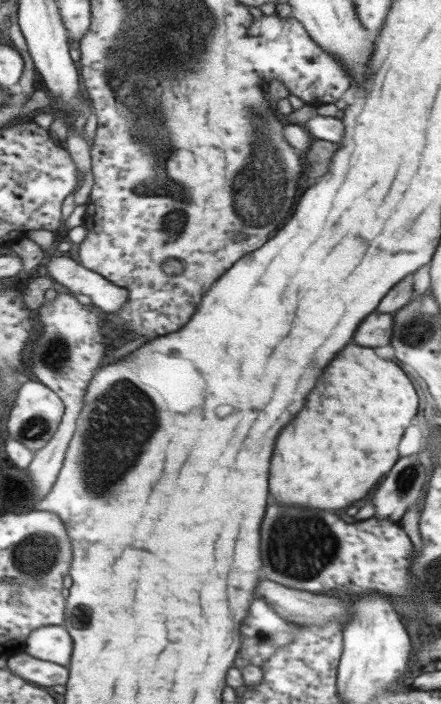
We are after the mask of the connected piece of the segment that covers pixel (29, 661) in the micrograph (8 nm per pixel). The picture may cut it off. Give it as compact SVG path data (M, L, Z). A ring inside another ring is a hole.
M29 653L10 658L8 664L16 674L22 674L22 678L40 686L60 686L60 684L64 686L71 679L71 667L39 660Z

